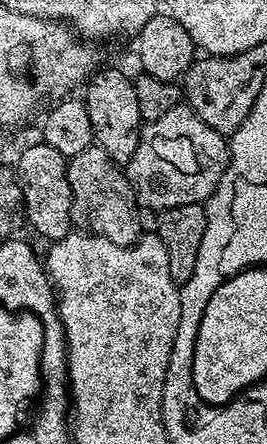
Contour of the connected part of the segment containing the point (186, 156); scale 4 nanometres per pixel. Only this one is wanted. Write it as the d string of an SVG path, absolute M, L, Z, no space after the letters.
M185 103L176 105L164 118L149 121L143 127L136 154L124 165L134 196L143 209L155 208L161 214L172 206L202 204L218 188L230 162L228 140L212 130Z

